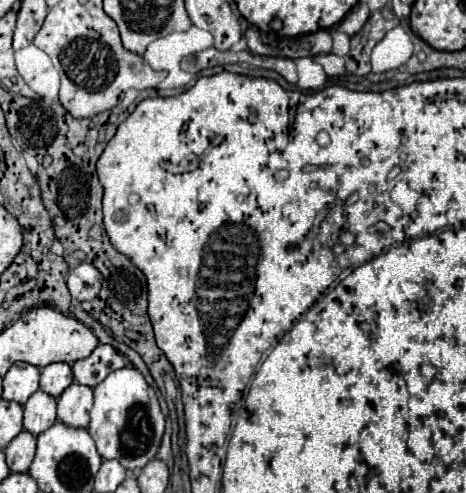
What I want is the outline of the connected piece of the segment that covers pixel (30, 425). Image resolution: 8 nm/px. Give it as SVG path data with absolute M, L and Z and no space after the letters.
M36 391L24 405L24 429L34 437L56 423L56 399L44 391Z

